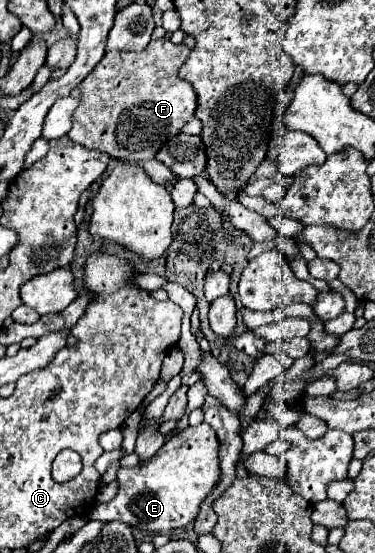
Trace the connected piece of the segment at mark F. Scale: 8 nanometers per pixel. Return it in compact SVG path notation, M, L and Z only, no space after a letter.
M167 37L151 41L143 51L105 53L99 67L79 85L81 103L73 115L69 139L115 159L153 159L167 139L175 137L195 115L195 91L177 77L189 53L185 43L175 45Z

